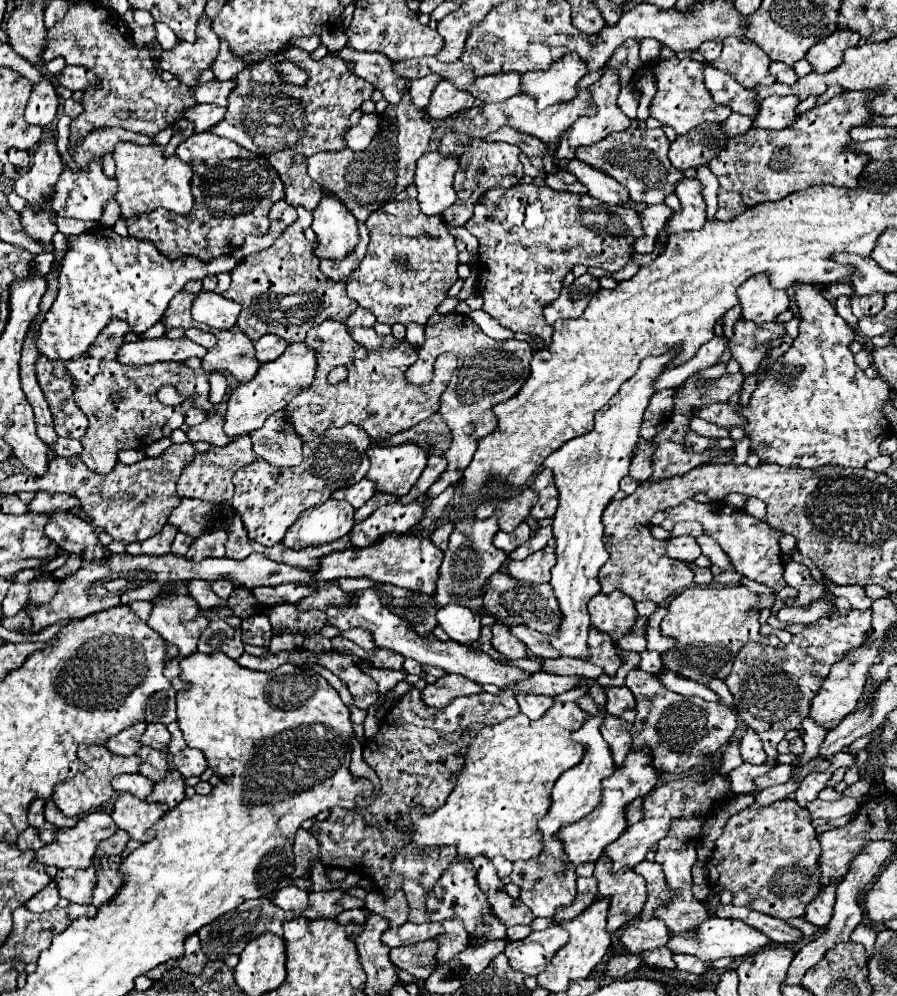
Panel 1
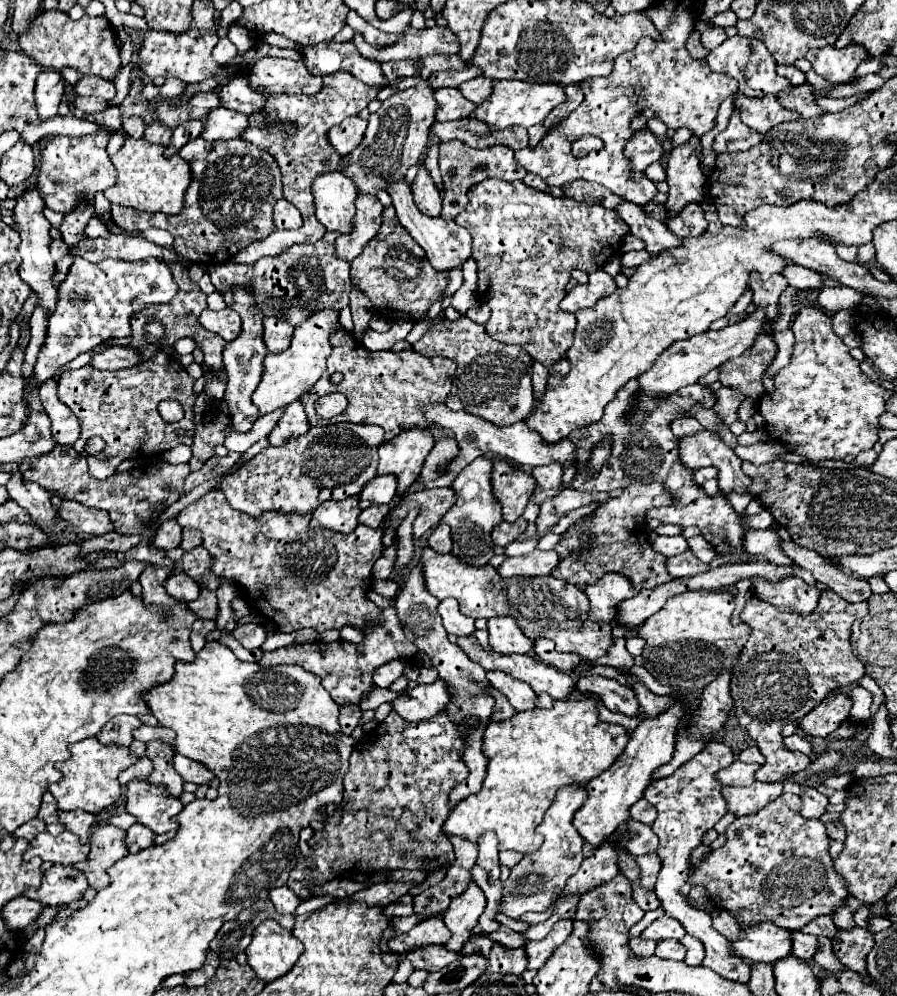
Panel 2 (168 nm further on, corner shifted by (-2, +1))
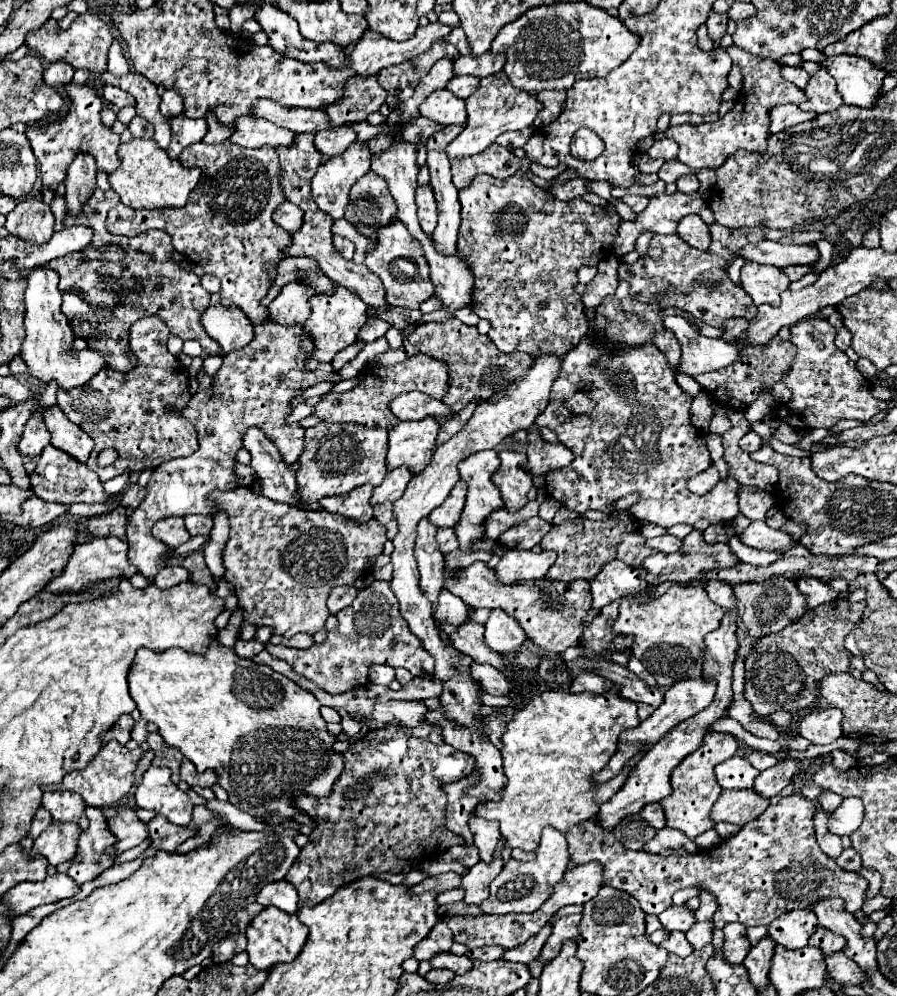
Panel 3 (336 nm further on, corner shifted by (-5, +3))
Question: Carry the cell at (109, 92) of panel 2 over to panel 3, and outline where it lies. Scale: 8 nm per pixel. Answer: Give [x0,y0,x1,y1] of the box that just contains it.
[103,85,135,109]

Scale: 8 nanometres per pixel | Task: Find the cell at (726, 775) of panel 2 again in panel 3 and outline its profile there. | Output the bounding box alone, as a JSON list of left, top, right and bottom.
[715,755,759,791]

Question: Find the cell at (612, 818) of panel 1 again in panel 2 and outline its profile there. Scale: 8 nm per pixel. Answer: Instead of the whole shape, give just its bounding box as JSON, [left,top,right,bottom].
[574,703,686,849]

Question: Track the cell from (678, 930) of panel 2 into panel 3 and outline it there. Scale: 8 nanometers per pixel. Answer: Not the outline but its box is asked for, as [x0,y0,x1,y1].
[659,905,695,931]

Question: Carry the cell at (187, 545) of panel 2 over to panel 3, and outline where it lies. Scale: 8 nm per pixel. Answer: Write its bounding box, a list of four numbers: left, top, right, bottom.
[185,515,213,535]

